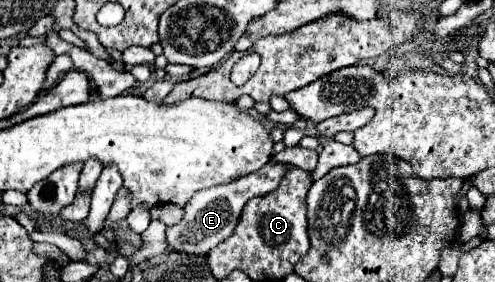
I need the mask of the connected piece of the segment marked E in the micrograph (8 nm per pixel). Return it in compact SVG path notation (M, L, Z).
M268 162L268 166L248 174L248 178L240 178L228 186L214 186L208 190L200 190L200 194L194 194L188 206L184 206L184 218L180 224L168 228L166 238L168 244L174 250L184 250L188 254L208 254L214 246L224 242L228 236L232 236L232 230L236 228L240 214L250 198L270 194L272 190L278 188L280 180L286 176L288 170L292 170L292 164L282 164L282 162Z

